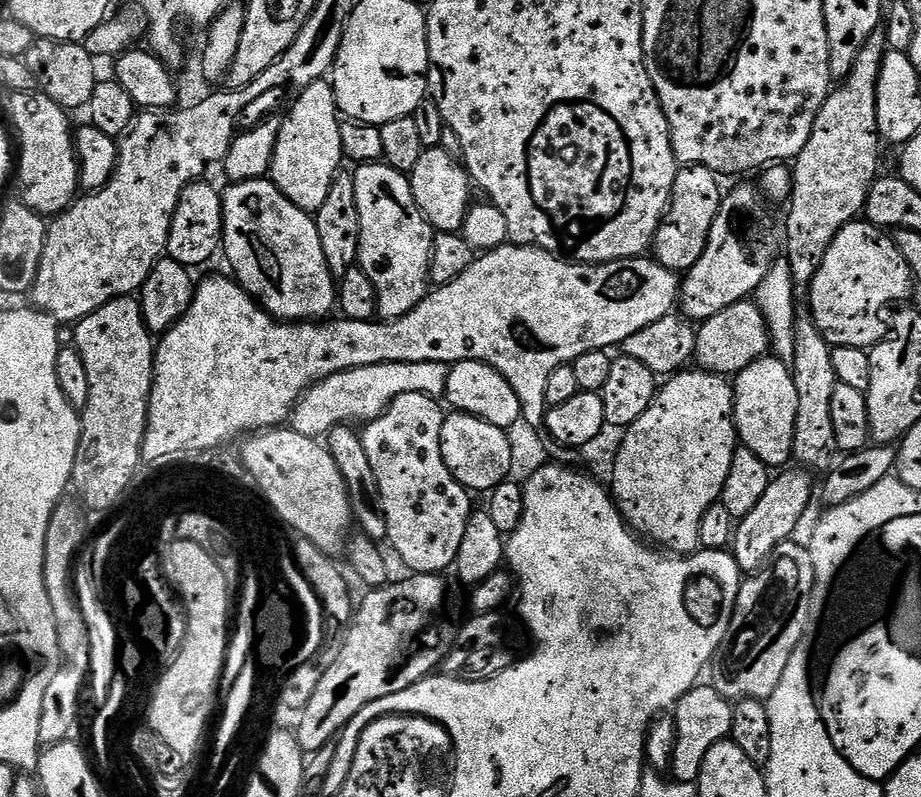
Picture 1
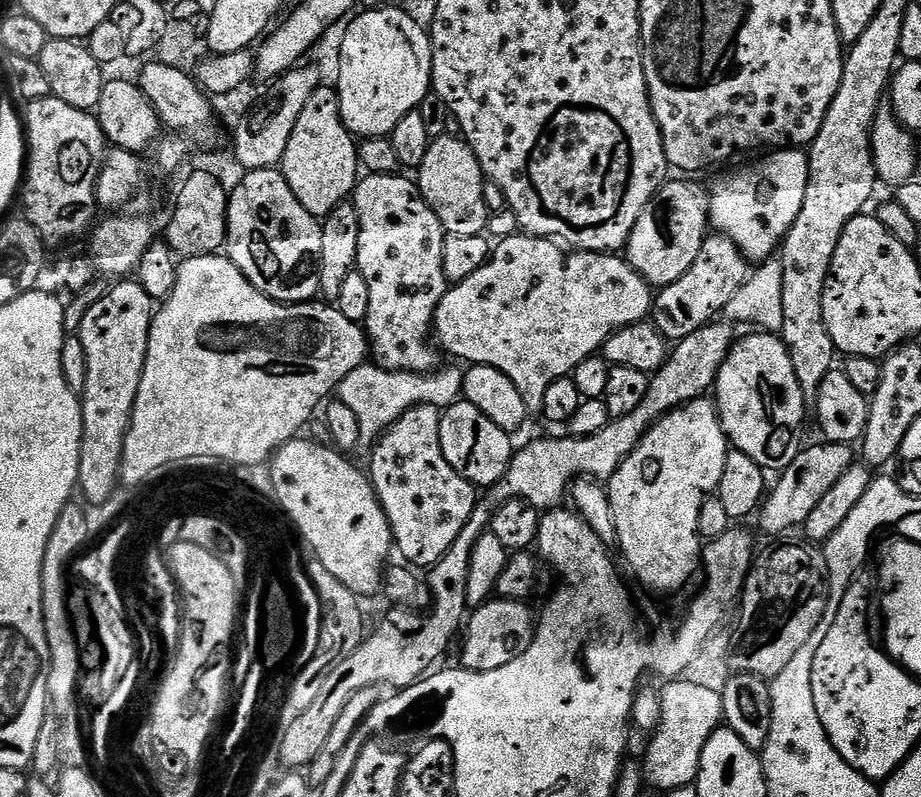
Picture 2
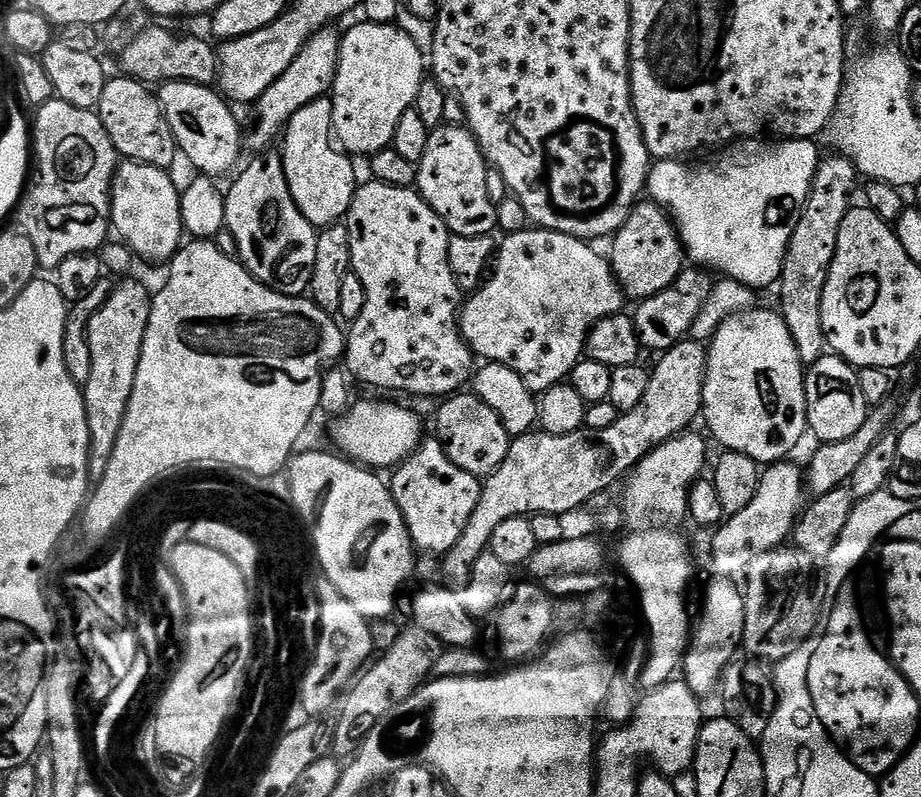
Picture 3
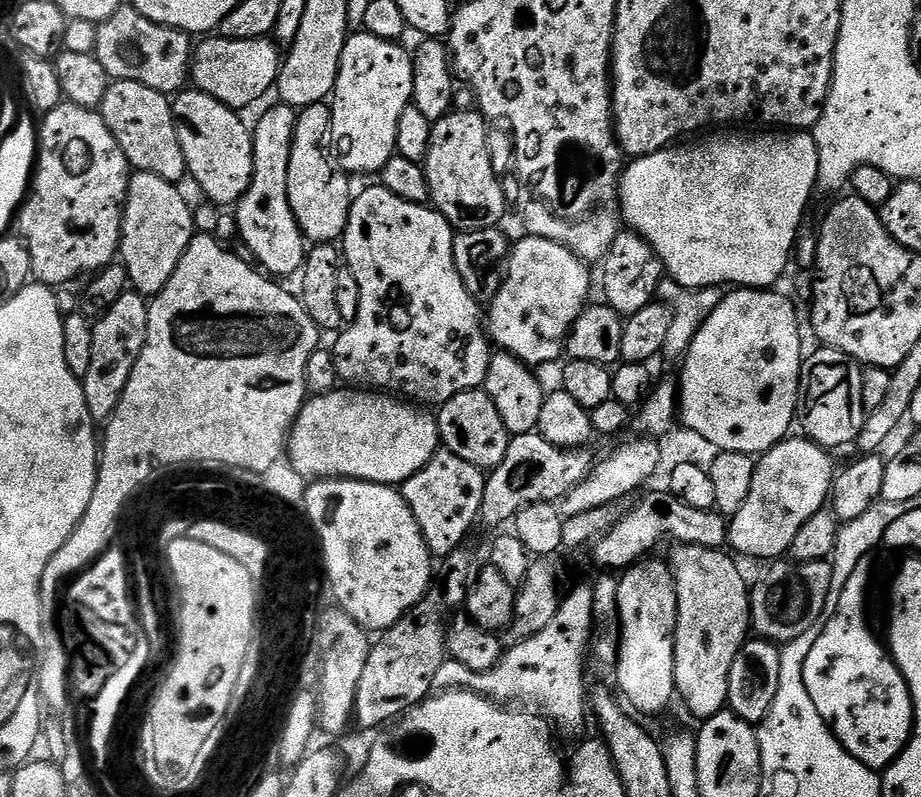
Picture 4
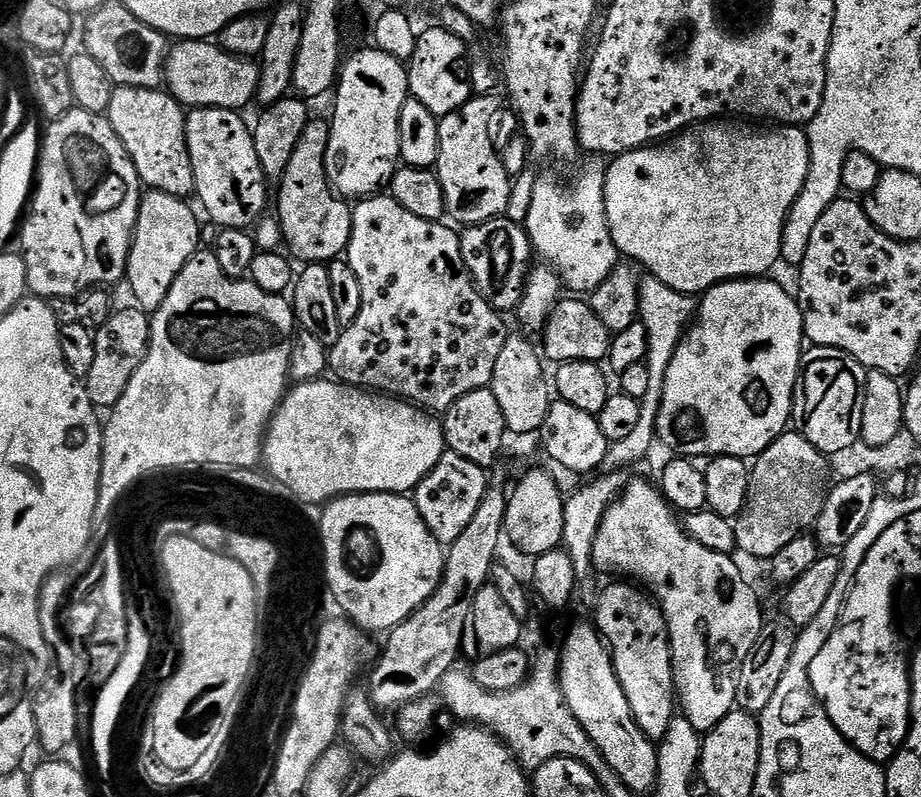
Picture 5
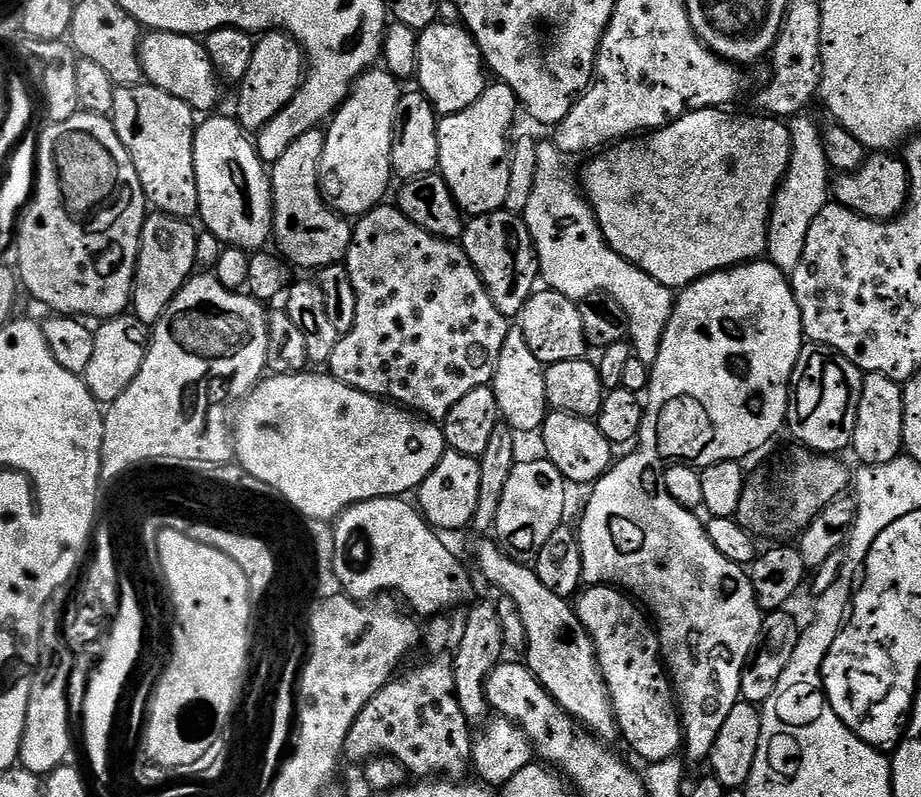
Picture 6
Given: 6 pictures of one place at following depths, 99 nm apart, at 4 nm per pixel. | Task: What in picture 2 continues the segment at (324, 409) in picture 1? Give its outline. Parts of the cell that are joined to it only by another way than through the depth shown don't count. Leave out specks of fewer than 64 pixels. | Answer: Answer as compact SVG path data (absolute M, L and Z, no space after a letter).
M365 362L346 374L338 389L338 399L354 410L361 441L372 446L392 427L394 421L406 414L406 410L419 404L443 410L456 403L464 391L464 373L463 367L443 366L430 372L387 372L384 368L376 367L375 363Z

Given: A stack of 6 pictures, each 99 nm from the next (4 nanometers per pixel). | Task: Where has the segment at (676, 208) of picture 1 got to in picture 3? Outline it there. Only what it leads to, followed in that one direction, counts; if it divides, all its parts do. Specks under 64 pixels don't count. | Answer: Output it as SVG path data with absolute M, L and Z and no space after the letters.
M637 203L636 207L632 209L632 215L629 216L628 221L616 231L615 236L610 240L610 244L612 244L612 256L610 255L612 272L620 284L620 289L624 291L625 297L632 302L645 300L666 290L686 268L686 253L684 245L680 243L680 237L676 234L676 225L672 223L668 213L659 204L644 203Z

